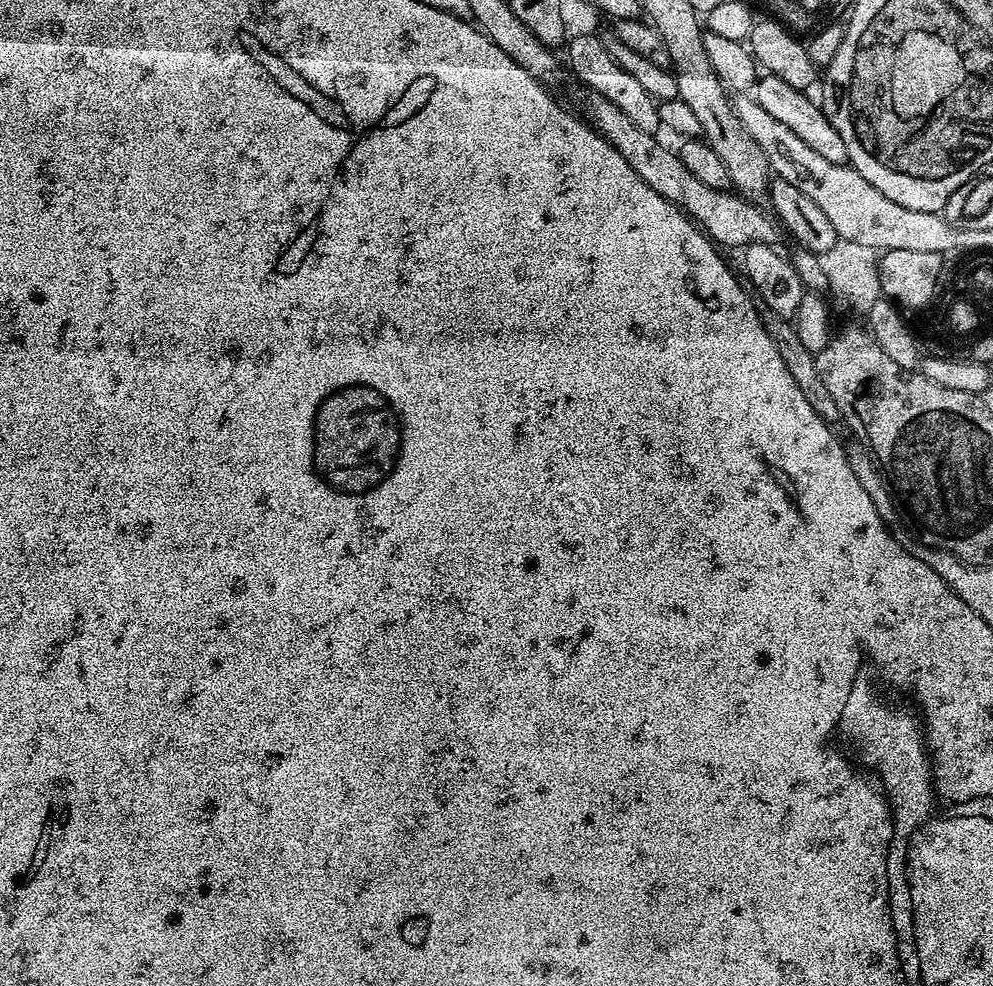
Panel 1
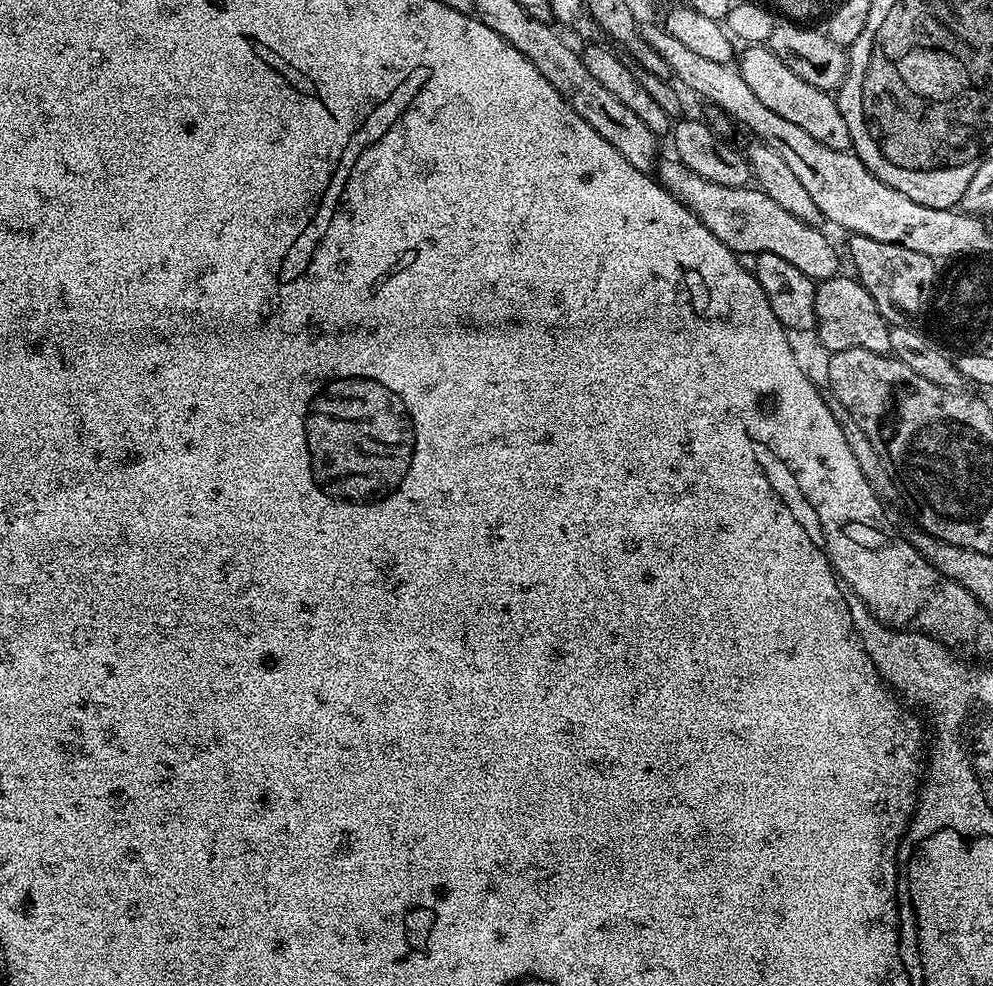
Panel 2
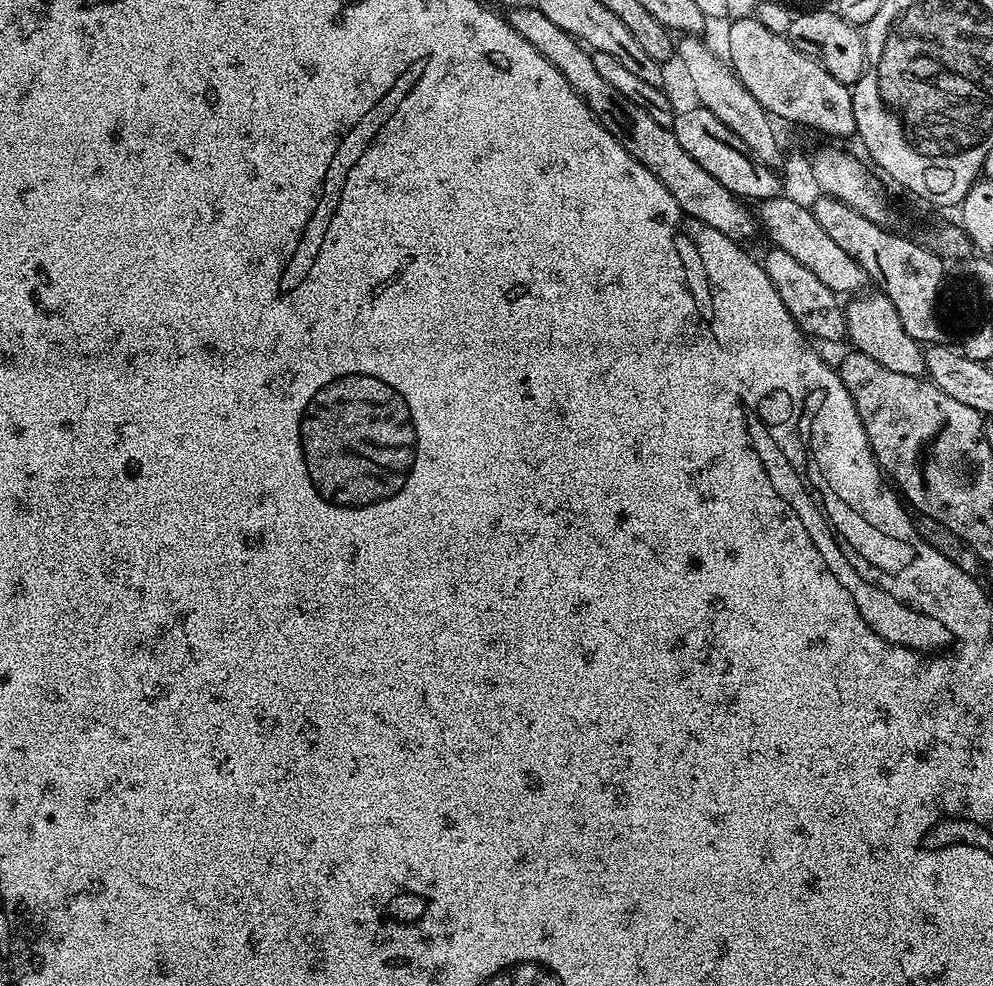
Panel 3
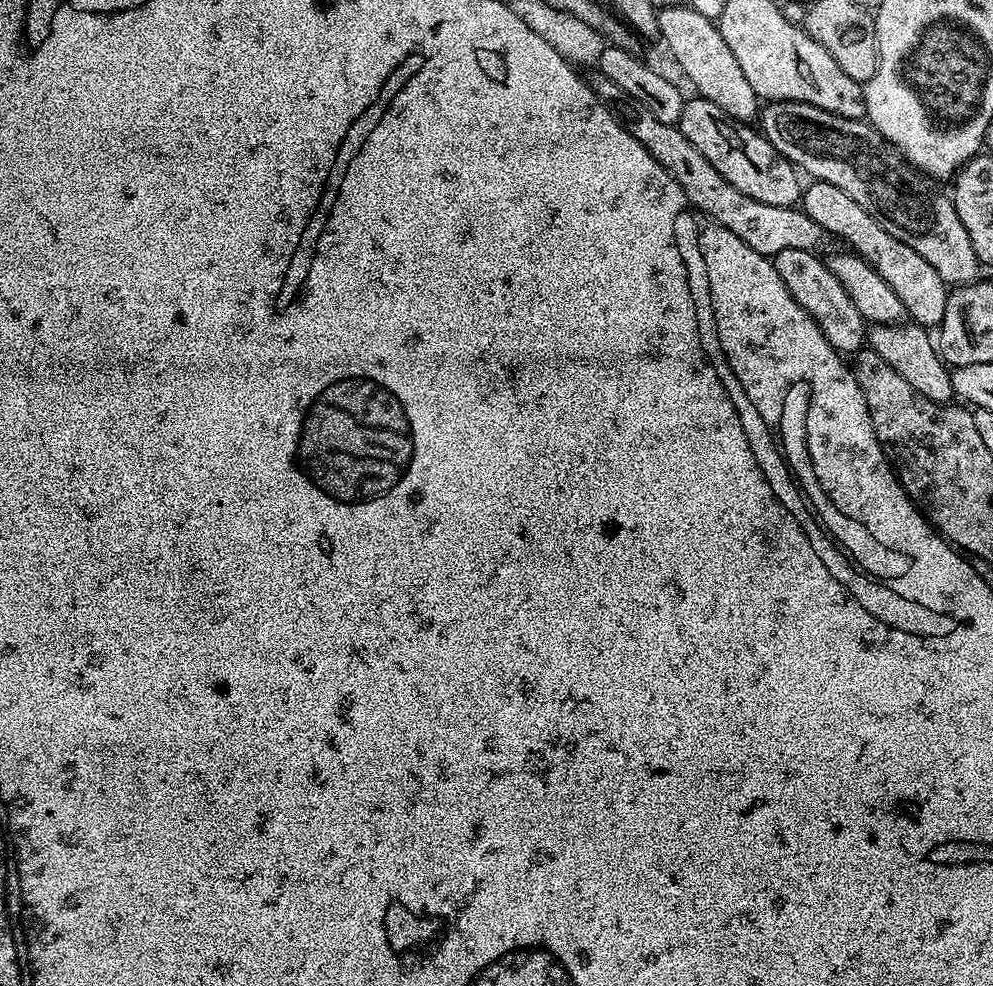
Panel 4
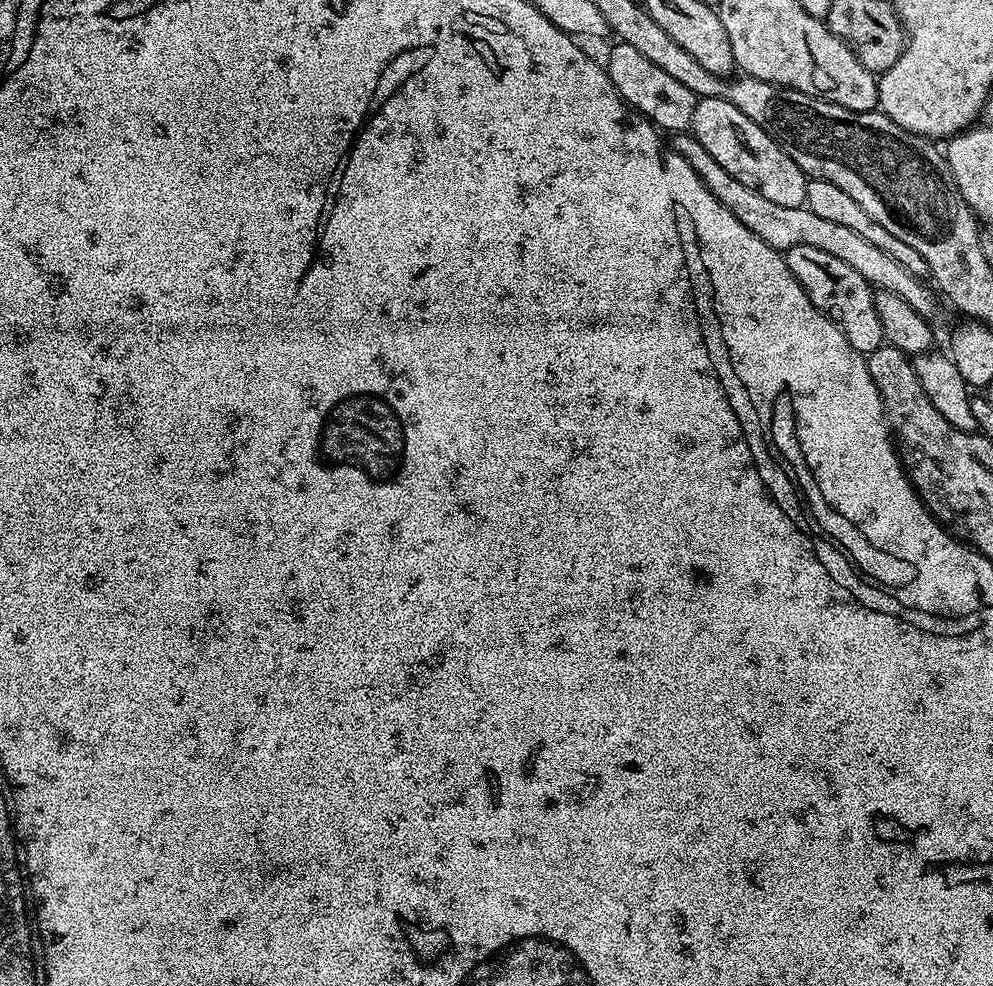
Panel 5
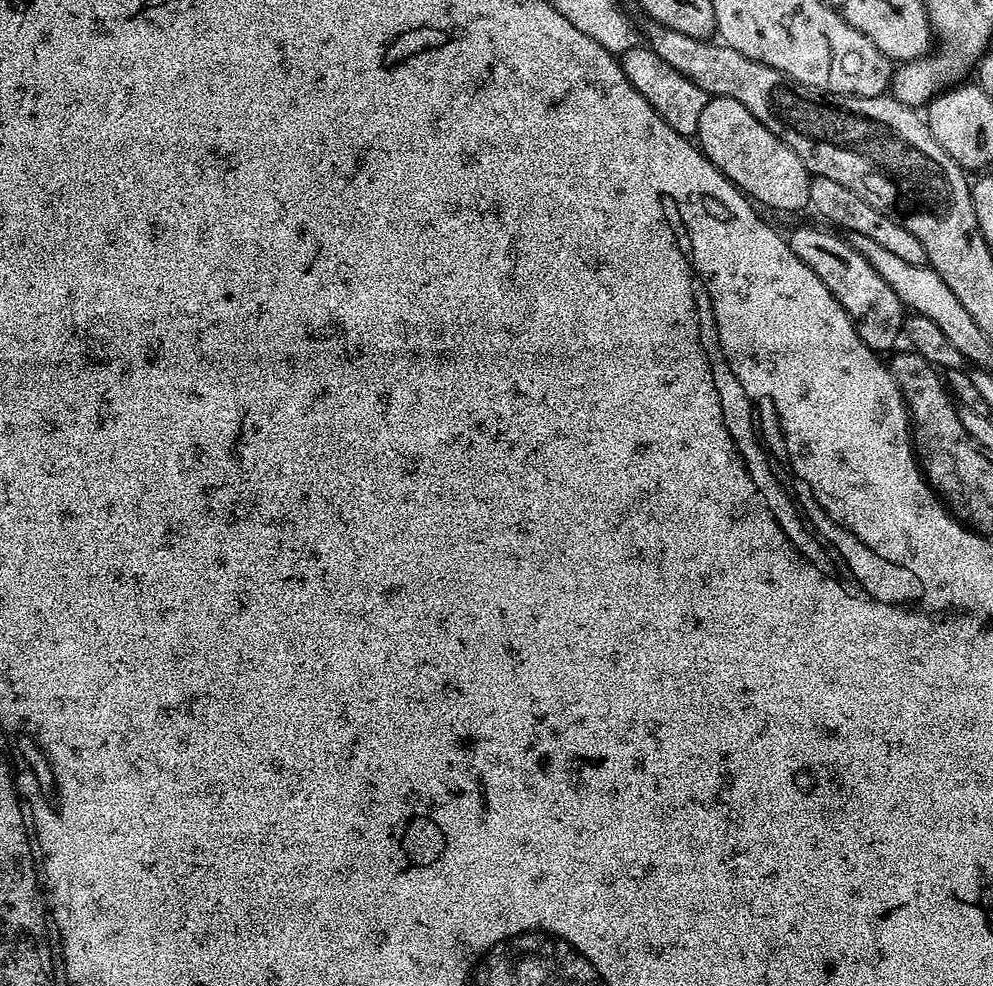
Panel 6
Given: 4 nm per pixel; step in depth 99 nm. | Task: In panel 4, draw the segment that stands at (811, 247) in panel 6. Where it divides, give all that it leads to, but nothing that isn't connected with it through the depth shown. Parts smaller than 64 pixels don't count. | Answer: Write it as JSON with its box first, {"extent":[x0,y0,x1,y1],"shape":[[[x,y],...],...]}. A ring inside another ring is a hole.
{"extent":[771,248,866,354],"shape":[[[787,248],[782,250],[782,254],[771,257],[771,261],[778,270],[778,278],[782,278],[786,290],[790,290],[794,302],[798,302],[809,318],[819,324],[832,349],[841,354],[855,354],[865,347],[866,321],[829,265],[824,260],[820,261],[820,258],[815,252]]]}

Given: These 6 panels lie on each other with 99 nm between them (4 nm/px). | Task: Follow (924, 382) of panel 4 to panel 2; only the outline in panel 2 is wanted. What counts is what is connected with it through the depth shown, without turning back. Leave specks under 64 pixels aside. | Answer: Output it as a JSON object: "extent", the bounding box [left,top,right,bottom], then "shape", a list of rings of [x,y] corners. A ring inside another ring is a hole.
{"extent":[814,274,890,355],"shape":[[[837,274],[819,281],[814,294],[814,310],[816,311],[816,326],[814,336],[820,339],[820,344],[825,348],[825,353],[831,354],[842,350],[874,350],[874,354],[889,355],[890,325],[884,315],[878,310],[874,298],[855,275]]]}

